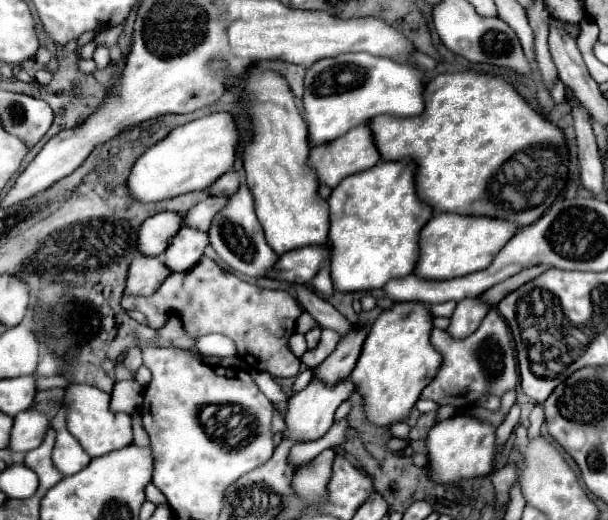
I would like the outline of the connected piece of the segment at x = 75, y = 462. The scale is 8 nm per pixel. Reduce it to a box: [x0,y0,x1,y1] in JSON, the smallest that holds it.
[51,405,91,475]

